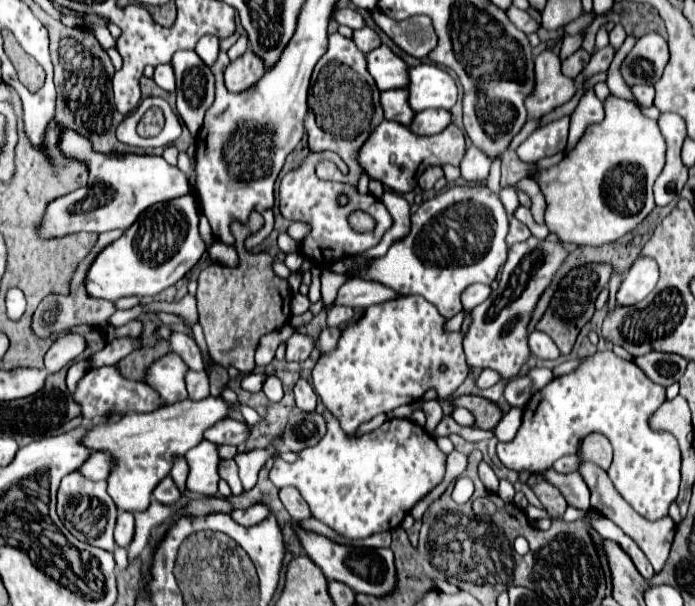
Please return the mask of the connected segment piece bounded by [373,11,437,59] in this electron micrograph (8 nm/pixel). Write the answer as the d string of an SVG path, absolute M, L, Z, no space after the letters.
M373 11L375 23L409 55L417 59L429 57L429 53L437 47L437 35L427 17L413 17L405 21L393 21L391 17Z

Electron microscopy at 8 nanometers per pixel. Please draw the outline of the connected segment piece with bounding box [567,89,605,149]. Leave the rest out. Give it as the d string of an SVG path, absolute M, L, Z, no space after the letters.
M589 89L583 99L579 101L577 109L571 113L571 129L569 129L569 141L567 141L567 149L573 149L573 145L577 145L579 137L585 133L585 129L593 123L603 121L605 117L605 107L603 101L599 101L593 93L593 89Z

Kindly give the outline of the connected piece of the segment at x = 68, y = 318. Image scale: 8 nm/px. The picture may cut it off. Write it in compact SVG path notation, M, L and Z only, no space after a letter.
M73 285L71 287L71 295L59 295L59 293L51 293L47 295L41 305L37 307L35 315L33 315L33 331L39 337L47 337L51 333L61 333L61 331L69 331L75 325L95 325L95 327L103 327L107 323L107 319L115 313L115 303L107 301L107 299L95 299L87 293L85 285Z

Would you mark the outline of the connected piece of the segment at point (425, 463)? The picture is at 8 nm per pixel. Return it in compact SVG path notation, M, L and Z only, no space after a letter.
M329 409L323 411L323 417L327 421L325 437L315 447L307 447L305 451L301 451L295 463L285 463L281 457L277 457L269 479L275 487L297 487L301 497L307 501L311 515L337 531L341 537L355 541L367 539L373 533L397 529L403 517L417 505L417 501L421 501L443 481L447 455L437 447L435 439L419 423L411 419L387 419L375 431L369 431L361 437L351 437L341 429L339 419Z

